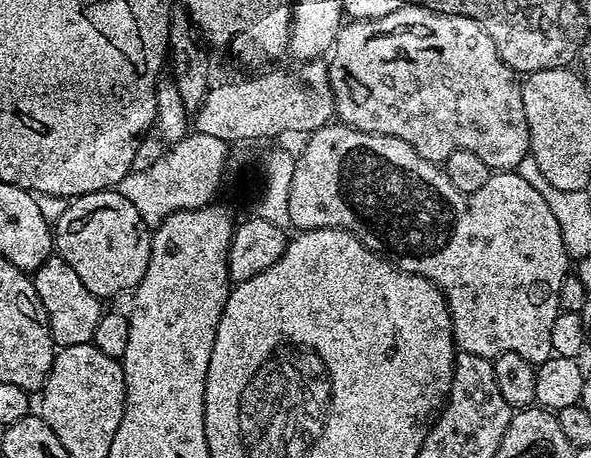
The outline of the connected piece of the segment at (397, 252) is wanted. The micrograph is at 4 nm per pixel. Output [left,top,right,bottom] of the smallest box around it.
[290,121,571,365]

